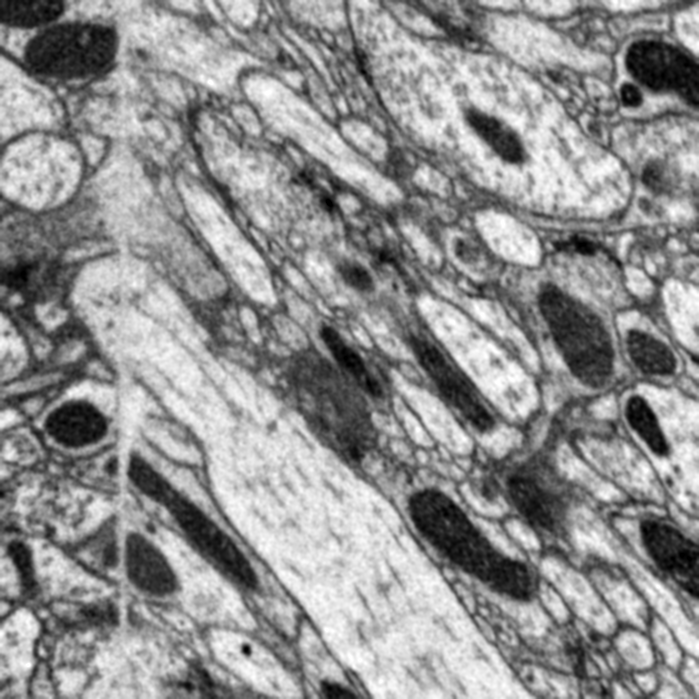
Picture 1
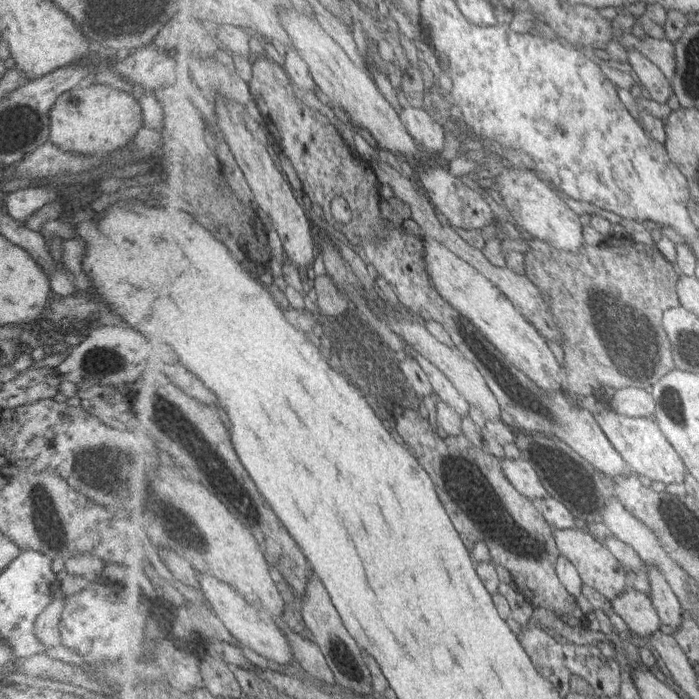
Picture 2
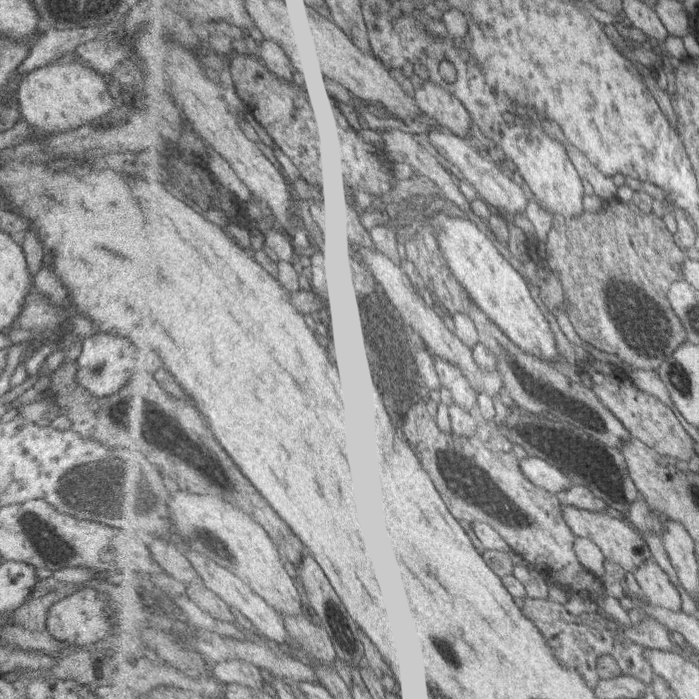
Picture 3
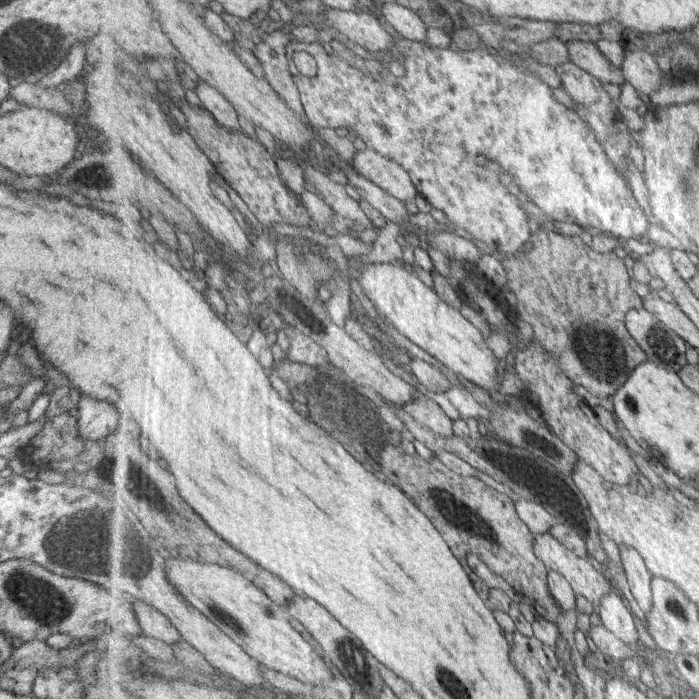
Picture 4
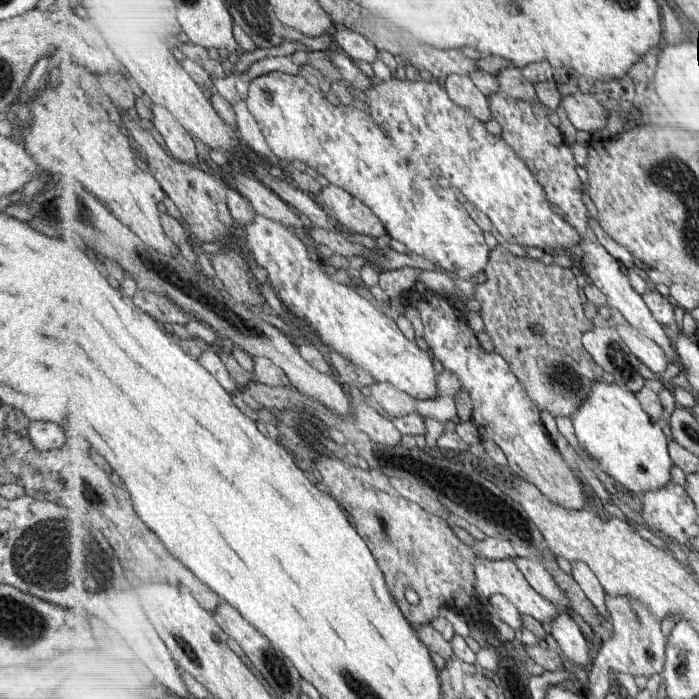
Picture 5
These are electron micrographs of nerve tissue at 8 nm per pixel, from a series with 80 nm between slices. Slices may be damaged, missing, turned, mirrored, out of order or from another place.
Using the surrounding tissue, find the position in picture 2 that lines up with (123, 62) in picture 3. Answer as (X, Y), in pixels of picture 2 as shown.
(151, 71)

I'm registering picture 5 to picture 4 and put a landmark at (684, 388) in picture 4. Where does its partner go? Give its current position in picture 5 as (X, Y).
(642, 414)

